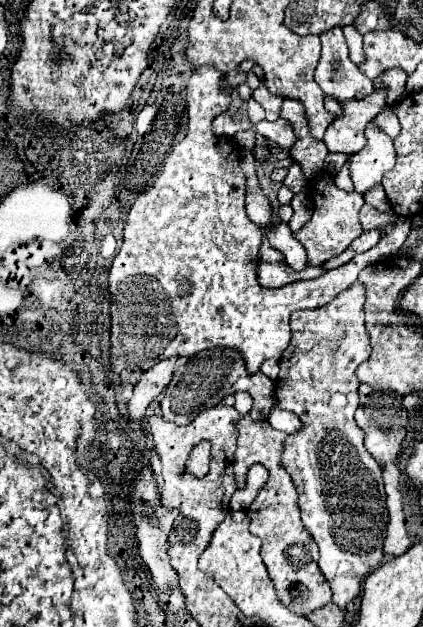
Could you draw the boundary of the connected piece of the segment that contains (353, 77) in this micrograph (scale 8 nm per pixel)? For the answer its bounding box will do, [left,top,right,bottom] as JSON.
[315,28,371,104]

